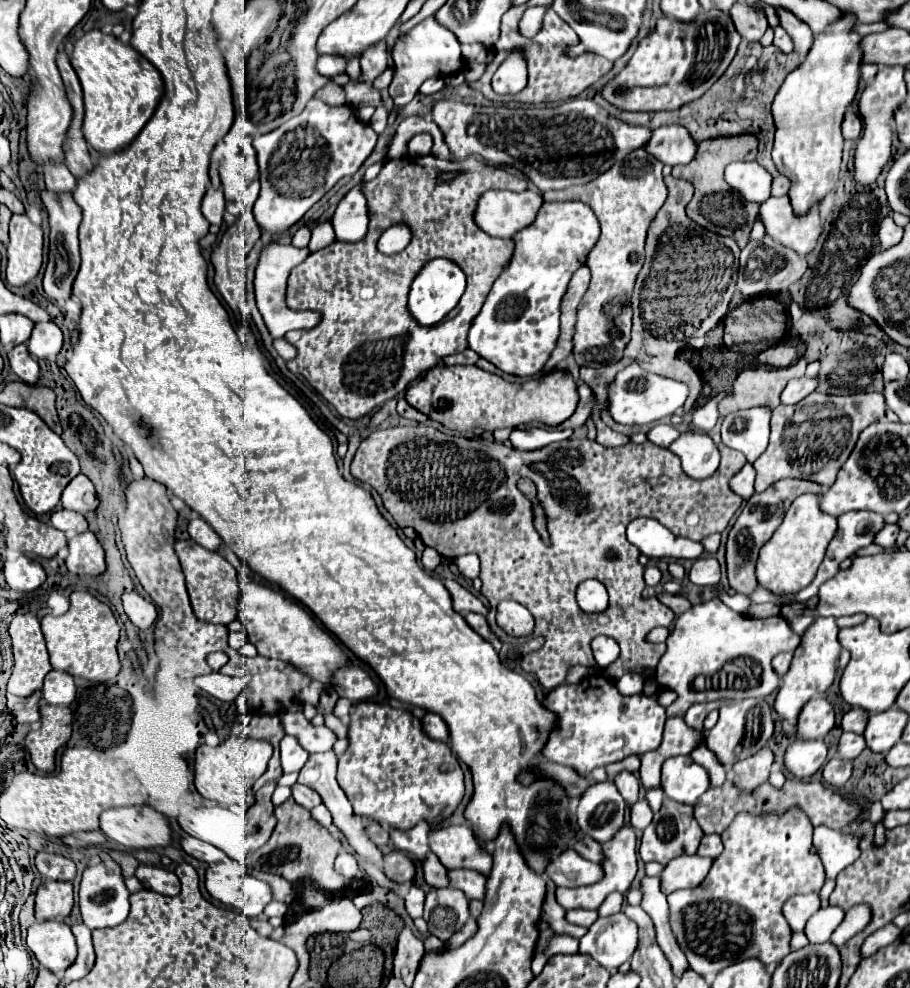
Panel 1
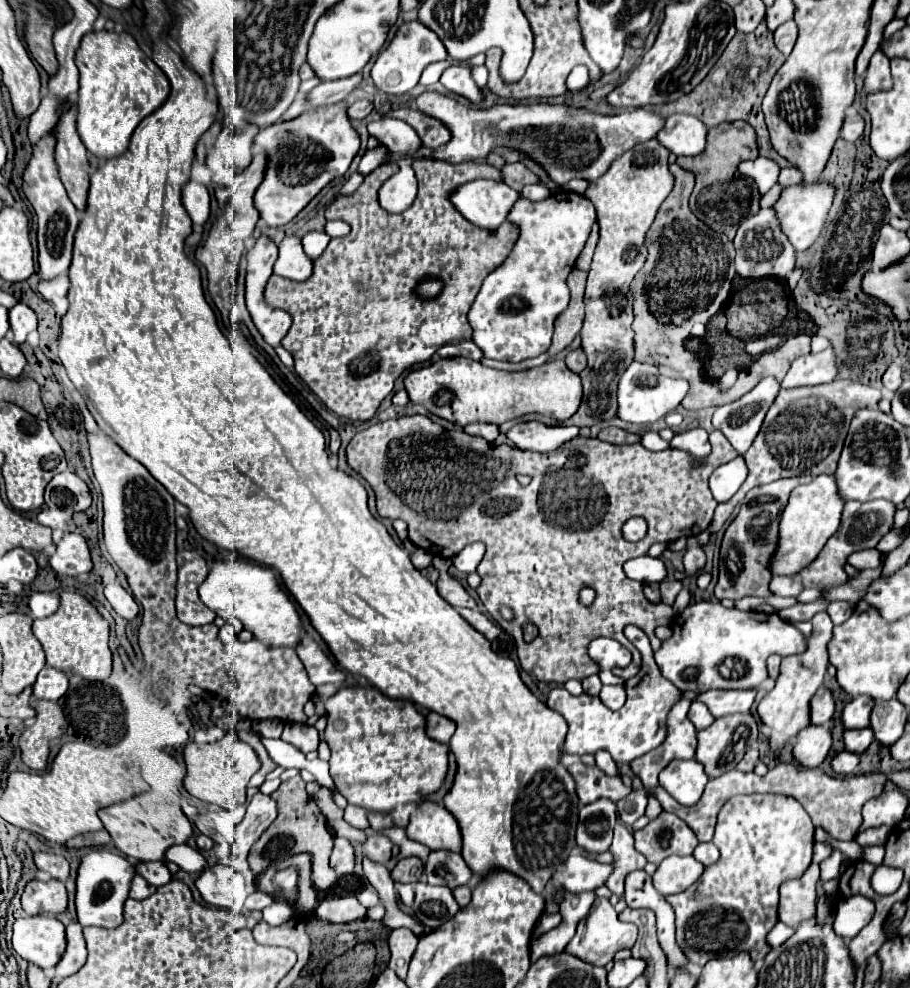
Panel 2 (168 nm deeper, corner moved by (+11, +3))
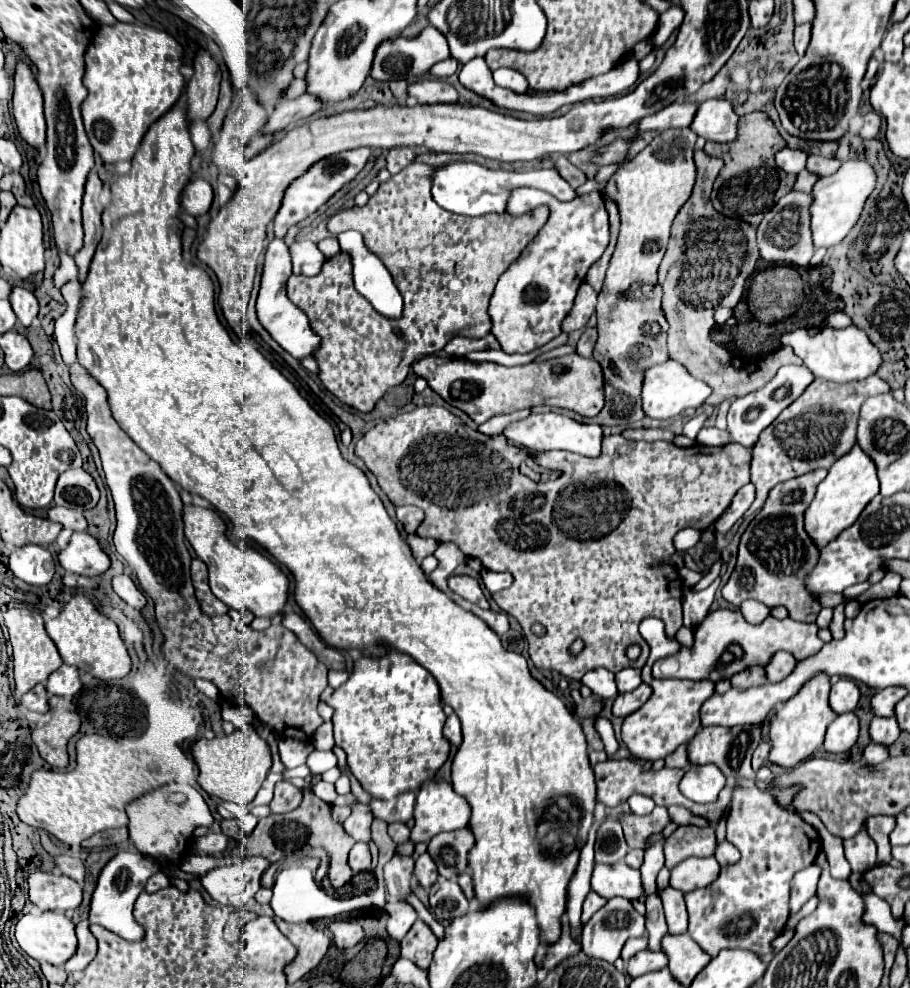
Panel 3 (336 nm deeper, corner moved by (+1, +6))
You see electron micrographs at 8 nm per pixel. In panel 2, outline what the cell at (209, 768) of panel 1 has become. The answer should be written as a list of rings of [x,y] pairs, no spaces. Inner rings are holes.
[[[227,731],[225,737],[215,743],[205,743],[205,745],[199,745],[195,741],[187,743],[185,765],[187,765],[185,789],[197,799],[201,799],[205,803],[215,803],[229,811],[233,811],[237,805],[245,803],[247,783],[261,767],[259,757],[253,751],[253,747],[243,743],[235,731]]]

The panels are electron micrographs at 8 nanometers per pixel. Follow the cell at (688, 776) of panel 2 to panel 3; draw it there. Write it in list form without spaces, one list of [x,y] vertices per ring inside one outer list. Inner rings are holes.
[[[693,764],[679,782],[681,794],[693,802],[715,802],[723,786],[725,776],[715,764]]]

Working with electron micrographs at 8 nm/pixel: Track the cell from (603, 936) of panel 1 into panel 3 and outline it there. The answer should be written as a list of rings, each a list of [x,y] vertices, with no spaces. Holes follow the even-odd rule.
[[[617,896],[617,898],[607,900],[607,904],[599,912],[595,912],[595,916],[589,920],[589,924],[585,924],[583,936],[581,936],[581,946],[587,956],[595,956],[599,960],[613,964],[621,956],[621,948],[627,942],[627,938],[633,938],[633,936],[635,938],[645,936],[645,916],[641,916],[629,900]]]

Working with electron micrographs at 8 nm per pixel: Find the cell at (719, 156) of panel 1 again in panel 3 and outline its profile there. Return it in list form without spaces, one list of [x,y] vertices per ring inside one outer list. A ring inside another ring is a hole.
[[[765,112],[745,114],[743,118],[739,118],[737,128],[739,134],[733,142],[727,144],[707,142],[703,148],[709,156],[721,158],[725,162],[713,184],[711,204],[723,216],[743,220],[755,228],[763,220],[763,216],[773,208],[773,204],[791,190],[795,176],[787,176],[775,168],[773,156],[777,150],[785,146],[785,140],[779,136],[777,128],[773,126]]]

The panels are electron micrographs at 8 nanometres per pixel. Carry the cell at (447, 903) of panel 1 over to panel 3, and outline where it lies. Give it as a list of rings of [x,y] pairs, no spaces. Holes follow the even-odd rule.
[[[435,882],[429,890],[429,904],[431,914],[437,920],[451,920],[457,916],[463,916],[469,910],[469,900],[465,898],[463,890],[457,882]]]

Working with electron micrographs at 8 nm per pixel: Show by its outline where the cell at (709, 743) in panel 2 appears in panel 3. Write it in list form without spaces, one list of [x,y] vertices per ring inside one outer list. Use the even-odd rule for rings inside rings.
[[[709,726],[697,732],[697,736],[689,742],[689,756],[693,764],[715,764],[725,778],[747,778],[755,780],[755,772],[751,768],[751,754],[761,742],[761,728],[759,726],[733,726],[733,728],[723,728],[723,726]]]

